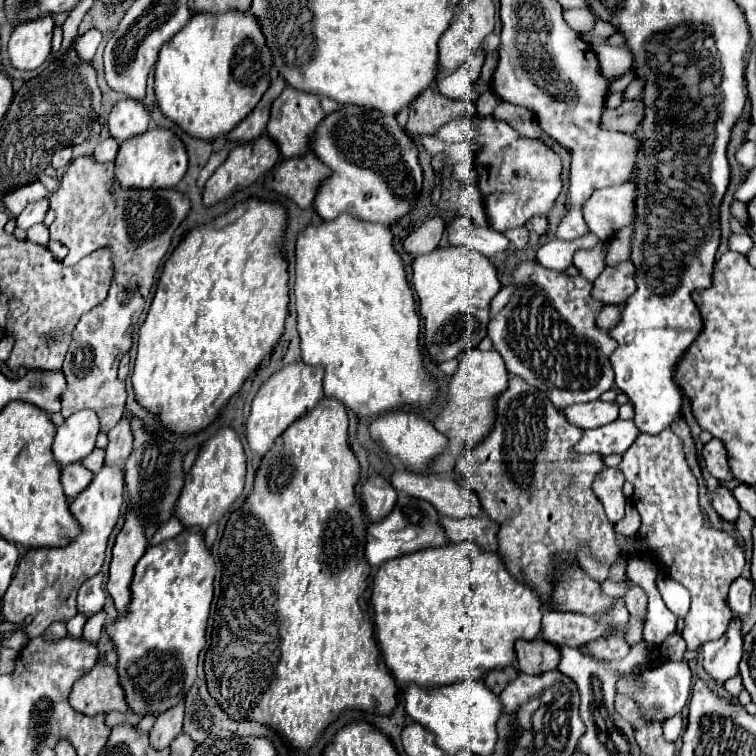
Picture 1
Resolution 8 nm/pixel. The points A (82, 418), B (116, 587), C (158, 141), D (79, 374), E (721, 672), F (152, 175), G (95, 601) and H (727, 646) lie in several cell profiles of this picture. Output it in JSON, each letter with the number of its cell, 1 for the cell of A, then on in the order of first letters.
{"A":1,"B":2,"C":3,"D":4,"E":5,"F":3,"G":6,"H":5}

